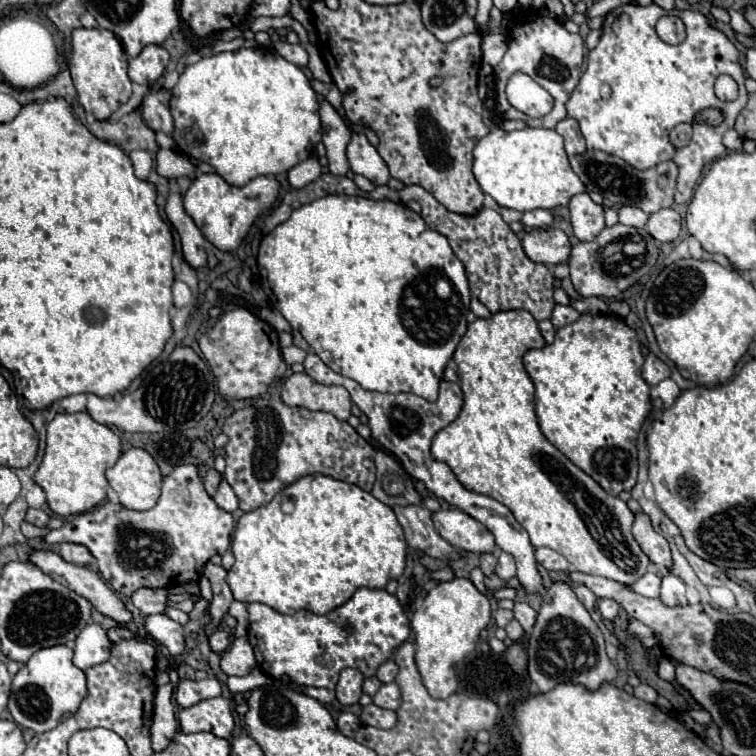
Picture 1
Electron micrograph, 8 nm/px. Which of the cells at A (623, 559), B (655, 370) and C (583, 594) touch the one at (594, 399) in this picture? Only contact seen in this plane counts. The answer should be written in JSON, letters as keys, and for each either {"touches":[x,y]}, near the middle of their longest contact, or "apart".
{"A":{"touches":[546,437]},"B":{"touches":[643,375]},"C":"apart"}

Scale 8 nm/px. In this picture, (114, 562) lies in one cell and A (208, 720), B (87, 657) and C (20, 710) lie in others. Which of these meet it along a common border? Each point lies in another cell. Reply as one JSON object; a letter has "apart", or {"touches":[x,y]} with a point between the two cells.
{"A":"apart","B":"apart","C":"apart"}

